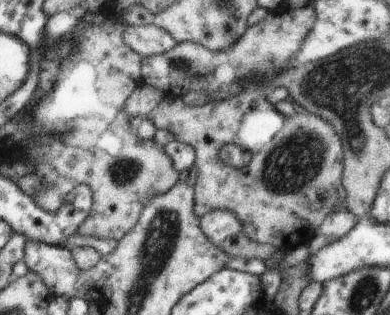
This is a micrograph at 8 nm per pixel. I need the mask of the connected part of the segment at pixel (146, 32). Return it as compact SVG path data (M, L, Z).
M153 24L126 25L123 41L142 58L168 52L178 44L174 37Z

